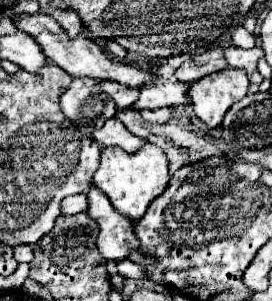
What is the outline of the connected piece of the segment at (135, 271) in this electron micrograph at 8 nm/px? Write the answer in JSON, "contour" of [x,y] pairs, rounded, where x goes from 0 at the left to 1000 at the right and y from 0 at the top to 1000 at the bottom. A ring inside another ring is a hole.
{"contour":[[[471,857],[426,870],[426,897],[434,897],[434,910],[449,910],[463,924],[500,924],[500,930],[522,930],[537,917],[537,910],[522,910],[522,890],[507,877],[493,877],[485,864],[471,864]]]}

